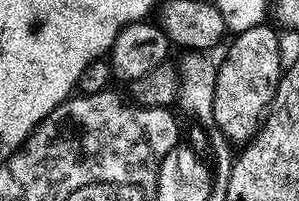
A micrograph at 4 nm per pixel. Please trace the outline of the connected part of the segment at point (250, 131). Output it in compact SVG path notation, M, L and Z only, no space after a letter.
M261 25L239 32L232 44L227 44L228 52L224 60L219 60L216 68L216 88L214 89L213 115L218 129L233 145L244 145L260 129L266 112L276 97L276 86L280 84L280 39L275 26Z

